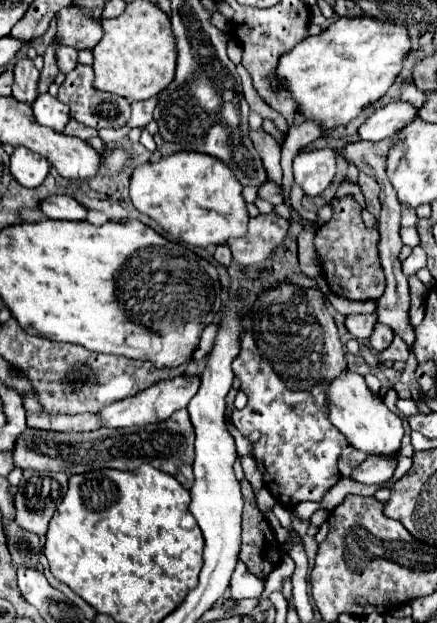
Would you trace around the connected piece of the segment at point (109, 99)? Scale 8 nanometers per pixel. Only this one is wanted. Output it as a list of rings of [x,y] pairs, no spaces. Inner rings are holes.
[[[78,64],[72,72],[66,74],[66,80],[58,88],[58,100],[70,108],[70,116],[90,128],[122,128],[130,120],[130,102],[116,94],[106,94],[92,86],[92,66]]]

